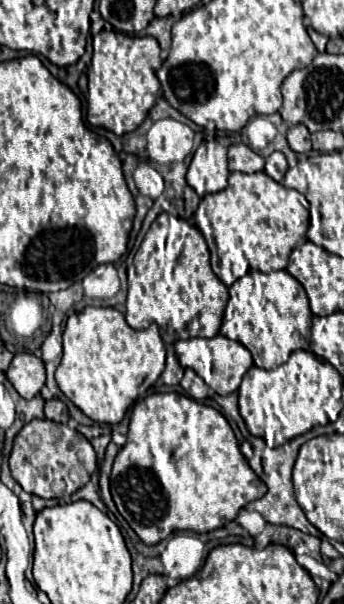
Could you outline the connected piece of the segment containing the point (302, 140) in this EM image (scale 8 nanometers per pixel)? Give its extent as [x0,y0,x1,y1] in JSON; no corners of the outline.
[287,125,311,153]

